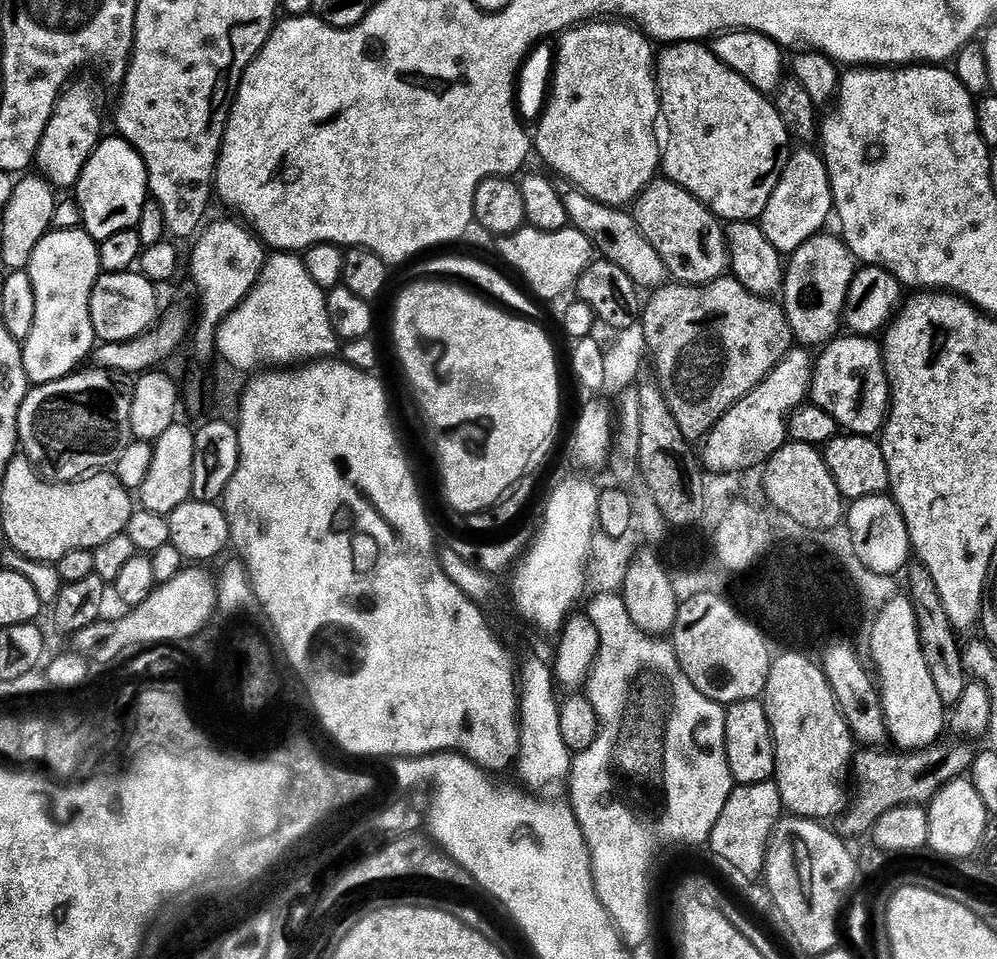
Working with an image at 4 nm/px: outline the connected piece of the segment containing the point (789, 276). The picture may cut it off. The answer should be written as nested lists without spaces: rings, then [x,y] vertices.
[[[839,235],[812,236],[796,252],[791,253],[786,264],[782,307],[792,327],[793,337],[801,345],[817,346],[837,335],[836,326],[845,313],[848,291],[858,271],[858,261]]]

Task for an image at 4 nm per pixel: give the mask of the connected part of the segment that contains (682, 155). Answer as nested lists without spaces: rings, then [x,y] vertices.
[[[672,42],[667,45],[668,48],[663,53],[662,51],[658,56],[658,87],[660,89],[660,106],[663,112],[663,115],[666,117],[666,124],[668,120],[668,140],[666,136],[666,143],[662,148],[662,172],[667,179],[672,180],[675,184],[681,184],[684,189],[690,195],[697,196],[700,201],[702,201],[711,212],[716,213],[720,217],[721,221],[724,222],[735,222],[737,220],[750,220],[753,222],[759,221],[760,216],[766,210],[766,202],[770,202],[770,194],[774,194],[774,186],[778,186],[778,178],[782,178],[782,170],[786,166],[788,157],[790,155],[790,147],[788,148],[788,132],[790,133],[789,125],[785,124],[783,118],[780,116],[780,111],[777,110],[775,103],[765,93],[758,91],[755,86],[751,84],[746,78],[742,78],[742,74],[735,72],[730,66],[726,66],[721,60],[718,59],[712,53],[711,47],[705,46],[700,42]]]

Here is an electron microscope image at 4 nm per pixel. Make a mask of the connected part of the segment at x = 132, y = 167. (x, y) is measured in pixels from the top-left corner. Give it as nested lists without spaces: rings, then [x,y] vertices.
[[[101,139],[74,189],[82,227],[97,242],[110,238],[110,234],[118,234],[118,230],[136,228],[142,218],[143,206],[150,200],[144,157],[127,140],[115,139]]]

